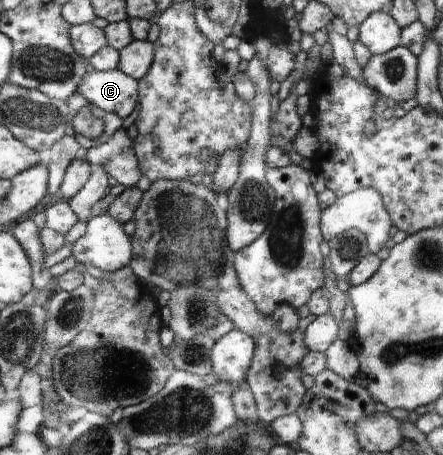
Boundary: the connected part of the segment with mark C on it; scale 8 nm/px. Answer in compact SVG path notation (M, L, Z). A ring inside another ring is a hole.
M118 67L107 71L93 70L86 74L78 92L90 103L92 113L96 118L102 119L107 113L115 113L124 120L137 107L139 82Z

